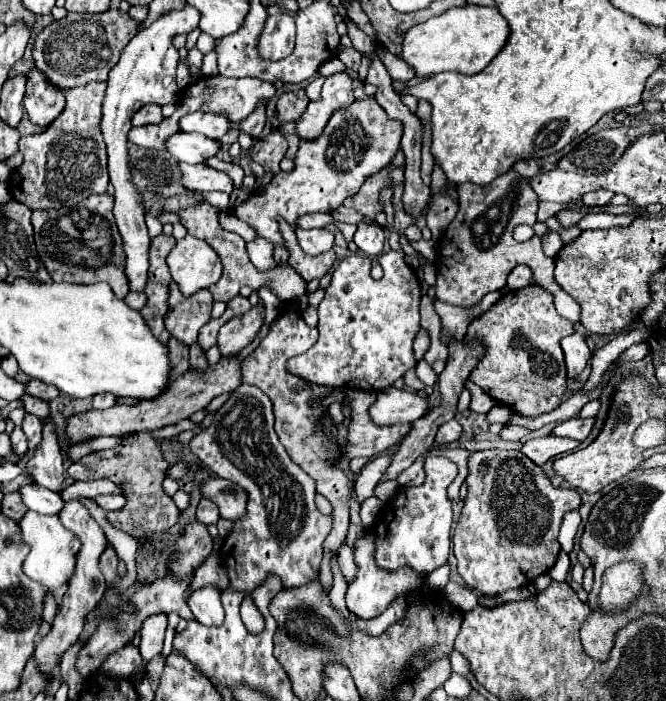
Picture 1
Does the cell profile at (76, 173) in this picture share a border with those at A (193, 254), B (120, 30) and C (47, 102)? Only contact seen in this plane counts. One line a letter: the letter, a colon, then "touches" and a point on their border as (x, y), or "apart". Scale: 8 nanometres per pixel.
A: apart
B: touches (86, 84)
C: touches (60, 112)

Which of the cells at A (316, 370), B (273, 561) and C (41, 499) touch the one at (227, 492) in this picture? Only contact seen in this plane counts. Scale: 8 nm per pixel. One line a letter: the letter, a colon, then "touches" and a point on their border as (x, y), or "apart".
A: apart
B: touches (240, 487)
C: apart

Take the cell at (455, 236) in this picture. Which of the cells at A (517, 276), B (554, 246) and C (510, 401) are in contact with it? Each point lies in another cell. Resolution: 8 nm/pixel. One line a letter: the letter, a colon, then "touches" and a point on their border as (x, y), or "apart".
A: touches (519, 265)
B: touches (544, 251)
C: touches (553, 303)

